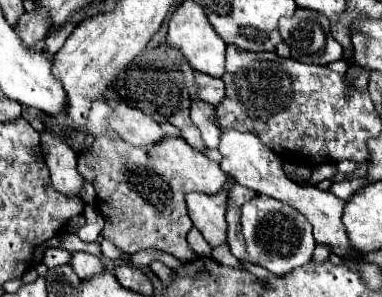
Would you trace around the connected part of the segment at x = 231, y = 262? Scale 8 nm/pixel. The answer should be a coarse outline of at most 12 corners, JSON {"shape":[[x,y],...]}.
{"shape":[[228,245],[214,249],[220,265],[244,269],[244,265],[228,251]]}

